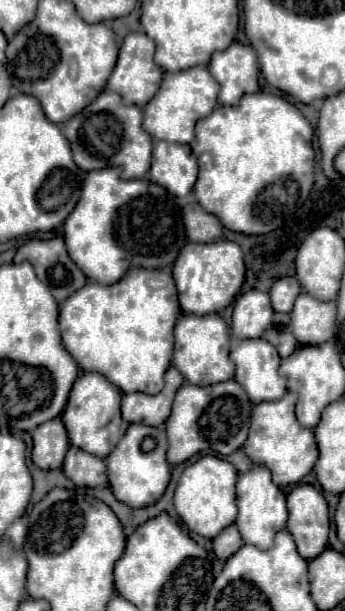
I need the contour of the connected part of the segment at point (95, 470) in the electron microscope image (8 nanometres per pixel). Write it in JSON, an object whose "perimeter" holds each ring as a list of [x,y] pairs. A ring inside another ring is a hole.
{"perimeter":[[[70,448],[64,460],[64,474],[76,484],[86,488],[104,488],[108,486],[106,462],[98,456],[88,456],[80,448]]]}

